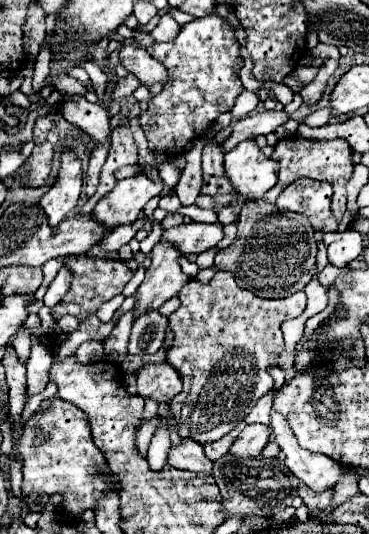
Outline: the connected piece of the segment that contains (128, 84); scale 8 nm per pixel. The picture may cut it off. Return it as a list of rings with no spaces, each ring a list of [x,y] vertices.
[[[128,72],[124,78],[120,78],[120,80],[116,82],[114,98],[128,98],[128,96],[132,96],[132,94],[134,94],[134,90],[136,90],[138,86],[142,86],[142,82],[140,82],[134,74],[130,74],[130,72]]]

